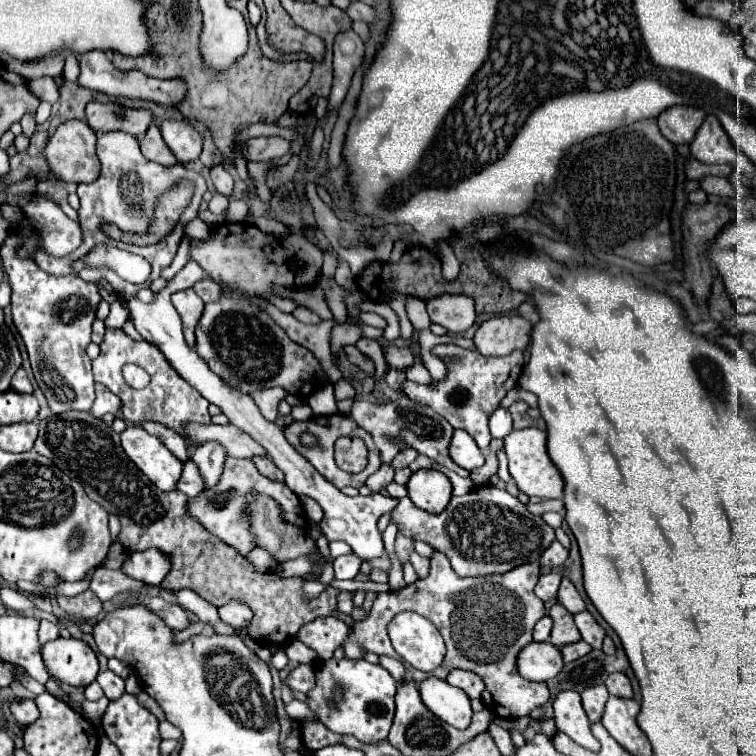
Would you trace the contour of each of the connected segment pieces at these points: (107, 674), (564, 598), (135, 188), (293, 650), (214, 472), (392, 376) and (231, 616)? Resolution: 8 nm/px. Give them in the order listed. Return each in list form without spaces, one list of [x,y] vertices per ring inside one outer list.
[[[103,671],[97,675],[97,681],[101,685],[101,689],[105,691],[105,697],[115,701],[125,693],[125,681],[121,677],[117,677],[113,671]]]
[[[563,577],[563,581],[561,581],[559,593],[557,593],[557,601],[559,601],[569,613],[573,613],[573,615],[585,611],[585,603],[583,603],[581,595],[577,593],[575,585],[573,585],[567,577]]]
[[[109,131],[109,133],[99,133],[97,137],[97,157],[101,157],[101,175],[97,181],[89,183],[89,185],[77,185],[77,195],[81,199],[81,207],[79,207],[79,225],[81,225],[81,231],[83,235],[87,235],[87,239],[83,241],[83,245],[73,251],[69,257],[53,257],[49,255],[47,251],[43,249],[37,249],[35,253],[35,263],[47,271],[47,273],[55,273],[55,275],[61,275],[61,273],[69,273],[71,271],[71,261],[73,259],[81,259],[83,255],[87,255],[95,245],[99,243],[105,243],[105,245],[113,245],[117,249],[125,249],[125,251],[131,251],[135,255],[141,255],[145,257],[149,263],[151,263],[151,275],[145,283],[137,285],[133,283],[127,283],[127,281],[119,281],[117,275],[113,271],[107,271],[107,267],[85,267],[79,277],[83,277],[85,281],[93,281],[103,277],[107,279],[113,289],[117,293],[125,293],[125,295],[137,295],[137,291],[141,287],[150,287],[151,283],[159,277],[161,269],[171,265],[175,253],[177,253],[177,247],[179,247],[179,241],[181,241],[181,235],[183,235],[183,227],[185,223],[179,223],[173,233],[169,235],[169,239],[163,239],[159,243],[153,243],[153,245],[147,245],[147,247],[137,247],[137,245],[125,245],[121,241],[115,241],[111,237],[107,237],[103,231],[101,231],[101,223],[115,223],[119,225],[121,229],[129,229],[129,231],[141,231],[149,225],[149,217],[153,213],[153,207],[155,207],[155,199],[159,195],[163,195],[173,183],[177,183],[179,179],[187,179],[187,175],[179,175],[179,171],[175,171],[175,165],[173,167],[163,167],[159,163],[151,163],[147,161],[141,151],[139,151],[139,139],[135,135],[127,135],[123,131]]]
[[[291,639],[289,643],[285,643],[283,651],[289,657],[289,661],[297,661],[297,663],[313,665],[315,659],[317,659],[317,653],[313,649],[309,649],[307,645],[303,645],[301,641],[297,641],[297,639]]]
[[[205,443],[193,451],[193,463],[197,465],[203,487],[215,487],[219,483],[219,477],[223,473],[223,463],[225,463],[225,449],[219,443]]]
[[[393,371],[393,373],[387,373],[385,375],[385,383],[393,389],[393,391],[397,391],[397,393],[403,393],[403,383],[405,383],[405,373],[401,371]]]
[[[231,601],[223,607],[219,607],[219,617],[221,617],[221,621],[225,621],[227,625],[231,625],[233,629],[239,631],[239,629],[245,629],[251,623],[253,613],[245,603]]]

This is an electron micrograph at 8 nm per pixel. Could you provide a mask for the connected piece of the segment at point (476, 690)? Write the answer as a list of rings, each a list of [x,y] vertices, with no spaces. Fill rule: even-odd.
[[[461,669],[451,671],[445,681],[447,681],[449,685],[453,685],[453,687],[463,689],[463,691],[469,695],[469,699],[481,697],[481,691],[485,689],[485,687],[483,687],[483,681],[479,679],[479,675],[469,673],[469,671],[461,671]]]

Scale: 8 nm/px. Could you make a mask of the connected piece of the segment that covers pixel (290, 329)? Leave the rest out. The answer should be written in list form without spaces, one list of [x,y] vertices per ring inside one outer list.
[[[251,299],[253,303],[265,309],[265,313],[299,345],[307,347],[321,363],[329,383],[337,383],[341,379],[341,369],[333,363],[331,357],[331,331],[335,325],[339,325],[339,321],[331,319],[331,321],[321,321],[319,325],[305,325],[301,321],[297,321],[293,315],[279,311],[277,307],[273,307],[271,303],[265,303],[261,299]]]

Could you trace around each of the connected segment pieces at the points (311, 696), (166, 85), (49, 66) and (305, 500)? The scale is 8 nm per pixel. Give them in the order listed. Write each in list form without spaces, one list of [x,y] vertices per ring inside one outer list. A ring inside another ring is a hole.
[[[329,659],[315,663],[315,687],[307,693],[307,703],[315,711],[317,719],[335,733],[355,735],[359,741],[375,743],[387,739],[391,721],[395,715],[395,689],[397,681],[379,665],[371,665],[363,659]],[[341,687],[341,699],[337,701],[333,691]]]
[[[101,51],[87,52],[79,57],[79,67],[81,67],[81,75],[79,75],[79,85],[81,87],[89,87],[89,89],[97,89],[97,91],[105,91],[114,97],[137,97],[137,99],[151,99],[159,105],[173,107],[179,101],[183,101],[185,95],[185,87],[183,83],[179,83],[179,79],[171,79],[171,81],[161,81],[161,79],[147,79],[141,71],[131,70],[128,72],[119,71],[113,67],[111,59]],[[83,57],[83,61],[81,61]],[[105,61],[105,63],[101,63]]]
[[[1,55],[1,61],[5,63],[5,67],[9,71],[15,71],[15,73],[23,75],[27,81],[43,77],[43,75],[55,77],[59,65],[63,69],[63,55],[51,55],[51,59],[37,59],[33,63],[23,63],[23,61],[11,59],[11,55]]]
[[[304,495],[300,496],[299,499],[305,512],[305,515],[307,515],[307,517],[309,517],[311,521],[319,523],[319,521],[323,519],[324,515],[320,505],[315,500],[312,500],[311,498]]]

